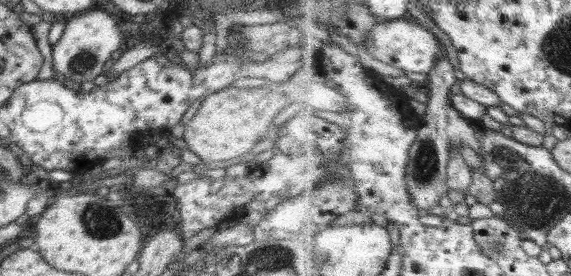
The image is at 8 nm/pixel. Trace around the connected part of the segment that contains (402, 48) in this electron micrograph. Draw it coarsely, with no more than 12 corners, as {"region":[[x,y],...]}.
{"region":[[404,18],[377,25],[361,49],[411,73],[445,59],[439,39]]}

